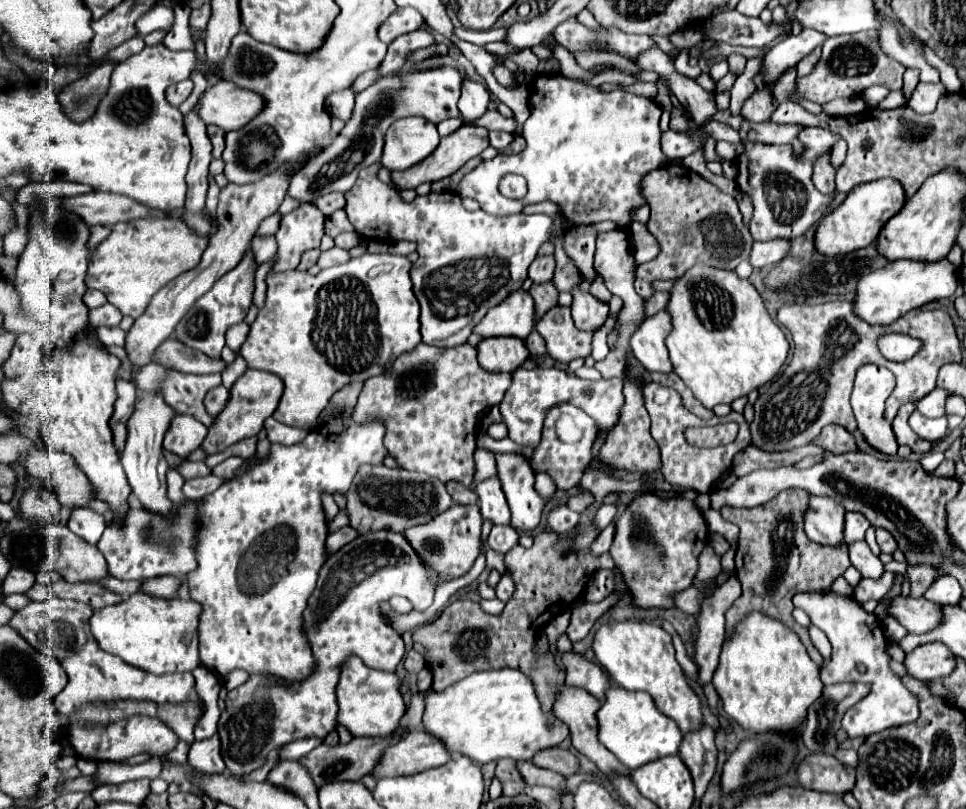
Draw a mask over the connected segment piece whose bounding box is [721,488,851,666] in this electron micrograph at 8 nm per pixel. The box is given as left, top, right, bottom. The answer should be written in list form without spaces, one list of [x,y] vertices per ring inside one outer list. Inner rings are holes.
[[[799,488],[783,490],[765,506],[755,506],[755,508],[723,506],[721,508],[723,518],[737,524],[741,530],[737,552],[735,552],[735,574],[743,586],[741,598],[735,600],[735,604],[727,612],[725,638],[733,636],[739,622],[753,612],[753,604],[755,604],[759,608],[755,612],[761,612],[773,620],[779,620],[781,624],[791,628],[799,636],[803,646],[807,648],[809,658],[817,666],[821,666],[823,656],[811,644],[807,630],[791,618],[791,610],[793,610],[791,598],[797,592],[821,591],[823,588],[829,588],[833,580],[839,578],[847,570],[847,566],[851,566],[851,562],[849,562],[849,550],[845,544],[831,548],[831,546],[815,544],[803,534],[805,508],[807,508],[807,492]],[[777,596],[783,596],[783,600],[775,600]]]

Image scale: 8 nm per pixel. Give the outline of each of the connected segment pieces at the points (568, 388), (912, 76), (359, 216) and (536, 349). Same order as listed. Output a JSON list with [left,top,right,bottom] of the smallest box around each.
[[499,368,625,448],[901,70,919,100],[345,164,583,348],[525,332,545,358]]

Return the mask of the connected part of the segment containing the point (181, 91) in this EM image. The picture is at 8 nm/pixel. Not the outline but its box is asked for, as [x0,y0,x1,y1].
[167,80,193,106]

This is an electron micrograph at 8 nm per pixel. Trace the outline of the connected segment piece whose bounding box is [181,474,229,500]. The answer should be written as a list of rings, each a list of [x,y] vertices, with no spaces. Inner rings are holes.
[[[209,474],[209,476],[205,476],[205,478],[193,478],[193,480],[185,480],[185,484],[183,484],[183,496],[185,498],[191,498],[191,500],[195,500],[195,498],[201,498],[201,496],[207,496],[207,494],[211,494],[211,492],[215,492],[221,484],[225,484],[225,482],[229,482],[229,480],[223,480],[223,478],[219,478],[219,476],[215,476],[215,474]]]

